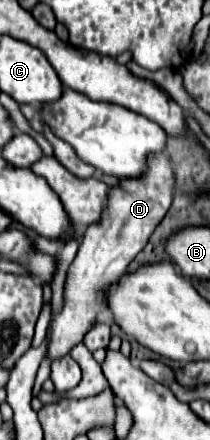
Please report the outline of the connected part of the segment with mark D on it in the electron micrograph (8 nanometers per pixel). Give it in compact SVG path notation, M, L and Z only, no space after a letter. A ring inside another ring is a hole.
M168 152L162 156L150 156L150 172L142 180L122 180L122 188L110 188L110 200L106 200L106 216L102 224L92 224L80 242L78 254L68 268L64 288L64 308L52 320L50 350L46 356L52 360L62 358L70 348L82 342L84 334L92 328L100 310L106 310L104 292L110 288L136 254L146 246L150 234L168 212L174 196L174 168Z

